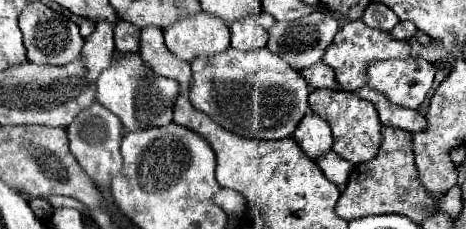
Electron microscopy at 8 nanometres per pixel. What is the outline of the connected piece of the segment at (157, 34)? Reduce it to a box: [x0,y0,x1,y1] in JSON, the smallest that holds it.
[140,27,190,91]

